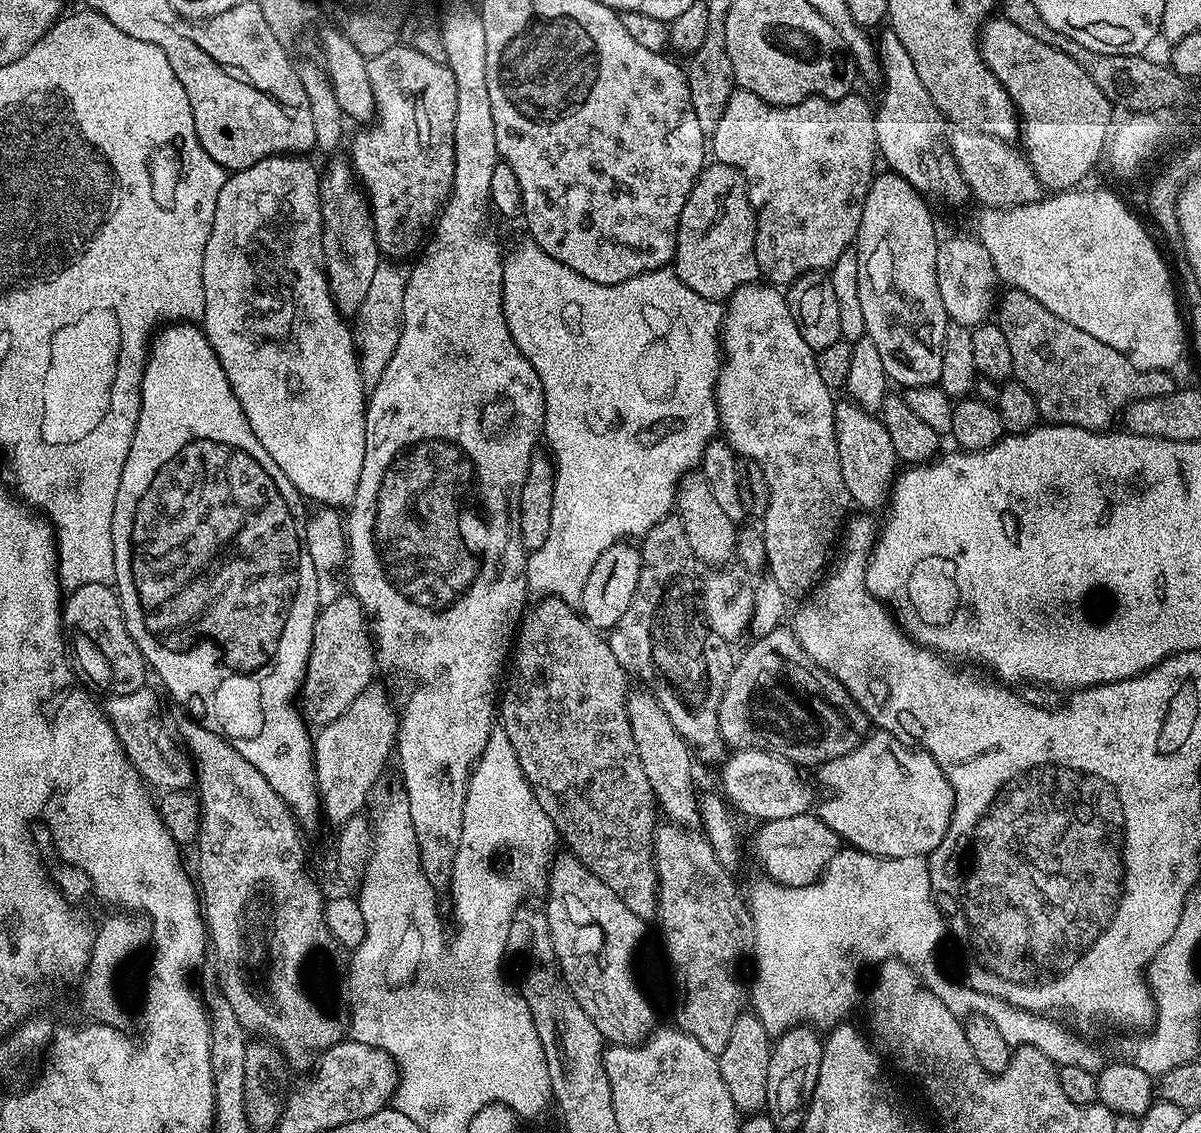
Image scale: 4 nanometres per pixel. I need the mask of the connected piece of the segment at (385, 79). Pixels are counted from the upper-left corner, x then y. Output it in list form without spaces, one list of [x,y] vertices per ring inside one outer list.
[[[398,42],[390,50],[384,50],[382,54],[371,57],[367,61],[367,66],[370,74],[370,90],[374,90],[374,98],[376,99],[376,115],[374,117],[376,128],[369,127],[367,130],[360,130],[360,133],[353,138],[350,163],[364,195],[368,198],[368,206],[372,210],[372,224],[376,227],[376,245],[380,247],[381,253],[389,261],[400,262],[398,260],[404,260],[407,256],[412,255],[415,257],[421,251],[426,240],[424,231],[427,228],[429,231],[435,225],[444,205],[448,202],[448,196],[452,192],[454,156],[456,154],[455,126],[456,115],[458,114],[458,82],[454,80],[454,74],[448,68],[447,63],[438,64],[430,58],[426,58],[424,54],[418,54],[418,50],[414,50],[404,42]]]

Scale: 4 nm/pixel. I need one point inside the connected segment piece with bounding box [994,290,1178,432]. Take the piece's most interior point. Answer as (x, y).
(1077, 381)

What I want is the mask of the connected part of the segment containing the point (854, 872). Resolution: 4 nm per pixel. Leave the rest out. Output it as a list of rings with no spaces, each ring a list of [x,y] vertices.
[[[851,846],[841,847],[834,859],[824,868],[824,872],[813,884],[803,884],[793,888],[787,884],[781,884],[772,878],[760,878],[760,881],[752,888],[752,900],[750,896],[750,911],[752,914],[752,952],[756,956],[756,981],[750,984],[750,1008],[756,1013],[756,1017],[766,1026],[769,1037],[781,1036],[786,1030],[801,1026],[811,1026],[817,1030],[831,1030],[837,1024],[849,1019],[848,1011],[856,1004],[856,995],[860,992],[860,975],[867,968],[875,969],[887,960],[902,960],[911,964],[917,970],[923,970],[926,962],[934,959],[936,947],[940,939],[946,936],[946,921],[936,906],[932,894],[932,883],[928,873],[928,861],[922,856],[910,858],[894,858],[882,860],[878,856],[871,856],[860,852]]]

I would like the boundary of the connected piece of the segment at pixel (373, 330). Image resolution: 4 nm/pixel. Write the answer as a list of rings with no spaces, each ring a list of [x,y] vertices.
[[[382,264],[374,274],[366,299],[362,302],[352,326],[356,355],[359,358],[359,372],[366,388],[373,388],[381,380],[382,372],[390,364],[394,350],[401,337],[405,308],[405,273],[392,264]]]

